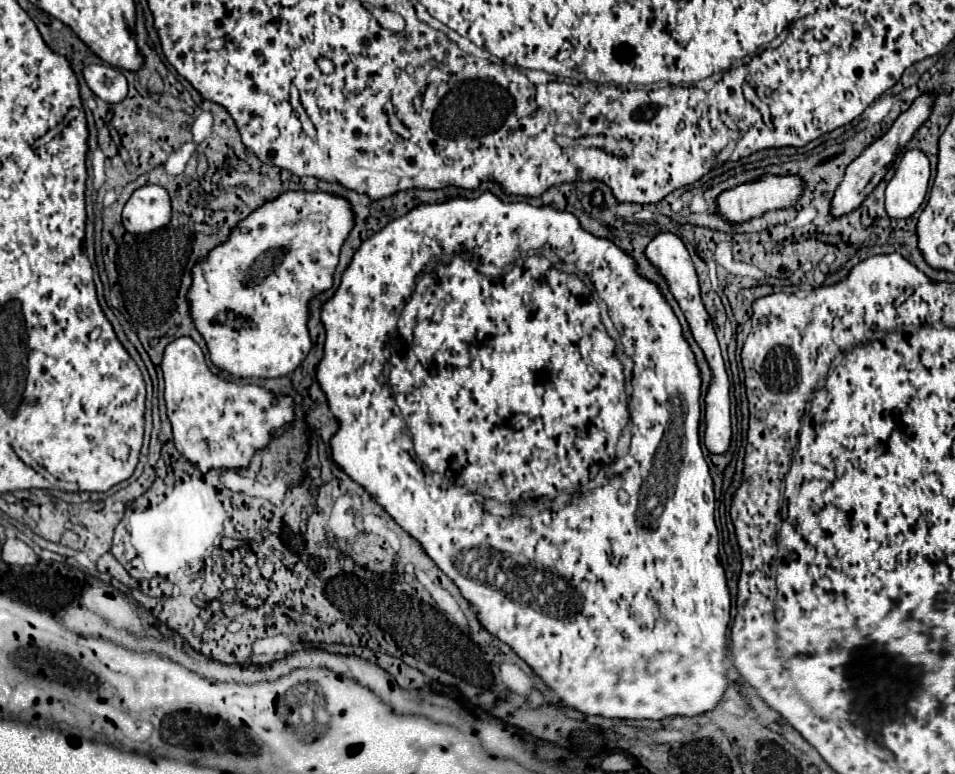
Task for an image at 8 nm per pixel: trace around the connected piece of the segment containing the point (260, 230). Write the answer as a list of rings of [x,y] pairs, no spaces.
[[[284,192],[284,196],[278,196],[276,200],[262,204],[260,208],[256,208],[256,212],[252,212],[246,220],[242,220],[236,226],[236,232],[232,232],[232,236],[228,238],[228,242],[216,246],[208,254],[208,260],[204,260],[204,264],[196,264],[196,268],[192,270],[194,280],[192,280],[192,288],[188,292],[188,300],[192,304],[192,320],[198,328],[198,332],[206,340],[212,362],[218,368],[228,370],[232,376],[238,376],[238,378],[276,378],[276,376],[286,376],[294,368],[298,368],[300,362],[306,358],[306,354],[312,348],[312,340],[308,334],[308,316],[310,316],[308,302],[314,296],[332,288],[332,276],[334,276],[334,270],[338,264],[340,246],[344,244],[350,230],[352,230],[352,208],[348,208],[348,204],[344,204],[344,200],[340,200],[340,196],[328,196],[322,192]]]

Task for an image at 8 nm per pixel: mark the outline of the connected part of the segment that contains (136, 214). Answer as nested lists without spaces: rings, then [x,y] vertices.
[[[142,186],[122,210],[122,224],[130,234],[148,234],[166,226],[172,218],[170,196],[162,186]]]

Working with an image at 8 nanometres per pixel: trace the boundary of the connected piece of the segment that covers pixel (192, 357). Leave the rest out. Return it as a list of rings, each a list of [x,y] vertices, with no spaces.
[[[188,336],[176,338],[170,342],[164,350],[164,358],[160,364],[164,372],[164,400],[168,408],[168,420],[172,424],[172,434],[174,434],[174,446],[180,452],[180,456],[190,462],[194,468],[200,472],[208,472],[212,468],[224,468],[224,470],[238,470],[238,468],[248,468],[252,456],[258,450],[264,450],[276,436],[276,432],[294,422],[294,400],[292,396],[278,396],[262,386],[254,384],[234,384],[234,382],[224,382],[220,376],[212,374],[210,368],[206,366],[204,352],[202,348]]]

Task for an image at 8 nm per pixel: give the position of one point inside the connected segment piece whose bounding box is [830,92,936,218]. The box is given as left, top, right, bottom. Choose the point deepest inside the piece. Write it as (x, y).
(861, 177)

